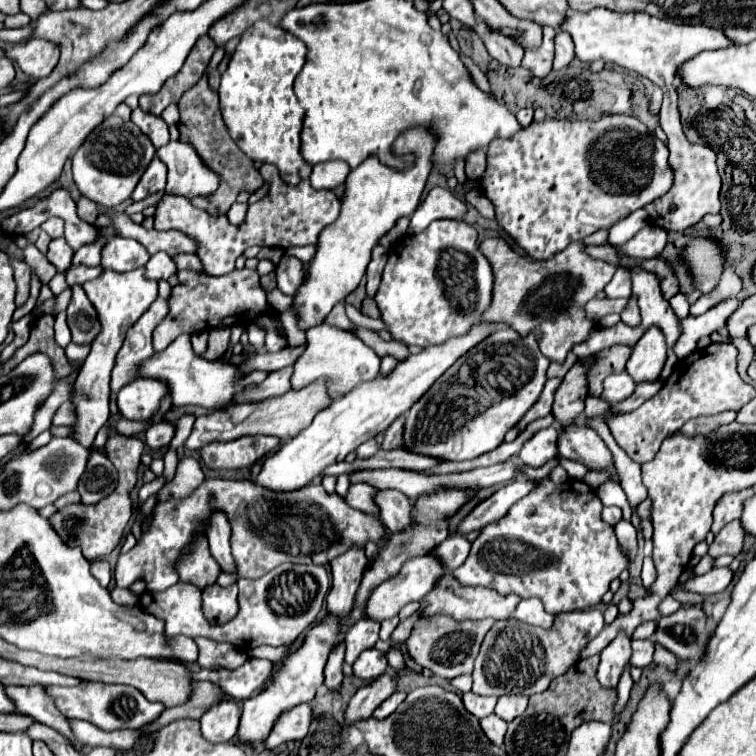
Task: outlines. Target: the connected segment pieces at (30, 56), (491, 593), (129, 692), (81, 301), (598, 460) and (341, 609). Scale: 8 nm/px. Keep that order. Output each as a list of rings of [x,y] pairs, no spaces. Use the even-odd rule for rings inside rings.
[[[30,39],[26,43],[18,43],[6,51],[6,57],[12,59],[26,75],[34,79],[48,77],[48,73],[56,67],[60,49],[44,39]]]
[[[444,575],[434,589],[424,597],[422,601],[426,605],[424,609],[424,617],[430,615],[452,615],[456,621],[464,621],[464,619],[508,619],[512,615],[512,611],[516,609],[516,605],[520,603],[518,595],[500,595],[494,589],[486,589],[486,587],[460,587],[458,581],[452,579],[452,575]]]
[[[84,683],[76,687],[44,687],[44,693],[48,693],[54,699],[58,711],[66,719],[82,719],[108,731],[138,729],[140,725],[148,725],[150,721],[154,721],[164,711],[162,703],[148,701],[138,689],[128,687],[128,685]]]
[[[80,285],[72,287],[72,301],[68,305],[68,327],[72,331],[72,343],[88,345],[100,333],[100,321],[94,305],[88,301],[84,289]]]
[[[582,423],[570,425],[568,429],[560,429],[558,453],[572,461],[588,465],[590,471],[608,473],[610,481],[620,481],[610,449],[604,445],[604,441],[598,437],[594,429]]]
[[[348,549],[340,557],[332,559],[332,589],[326,597],[328,613],[346,615],[352,609],[354,595],[358,591],[366,565],[368,559],[364,555],[364,549]]]

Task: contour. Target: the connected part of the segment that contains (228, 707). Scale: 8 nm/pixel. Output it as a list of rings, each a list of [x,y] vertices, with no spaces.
[[[232,699],[218,701],[200,717],[202,735],[212,743],[232,741],[240,723],[240,707]]]

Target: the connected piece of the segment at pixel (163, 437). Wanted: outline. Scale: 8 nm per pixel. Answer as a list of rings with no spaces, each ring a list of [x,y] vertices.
[[[160,421],[156,425],[150,425],[146,431],[146,445],[150,449],[162,449],[168,447],[172,437],[176,433],[176,425],[170,421]]]

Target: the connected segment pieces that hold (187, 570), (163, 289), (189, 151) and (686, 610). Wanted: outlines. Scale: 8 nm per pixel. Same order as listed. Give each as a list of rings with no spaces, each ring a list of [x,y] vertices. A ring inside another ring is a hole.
[[[198,535],[188,547],[188,551],[190,553],[184,553],[184,557],[180,557],[178,561],[178,573],[192,575],[192,585],[196,585],[198,589],[216,583],[220,575],[220,565],[216,565],[214,557],[210,555],[206,537]]]
[[[160,281],[158,283],[158,297],[156,301],[148,307],[148,311],[140,317],[140,321],[136,321],[134,327],[130,327],[126,341],[122,345],[122,349],[118,351],[116,357],[116,367],[112,371],[112,391],[118,393],[118,389],[122,389],[126,383],[136,379],[136,369],[138,363],[152,357],[152,329],[164,319],[164,313],[168,313],[168,293],[172,291],[168,281]]]
[[[170,141],[158,149],[158,159],[168,167],[168,183],[164,193],[176,197],[206,197],[220,185],[220,175],[208,169],[190,143]]]
[[[680,607],[676,613],[658,621],[656,641],[680,661],[696,663],[704,657],[704,649],[712,635],[706,629],[706,623],[708,617],[700,607]]]

